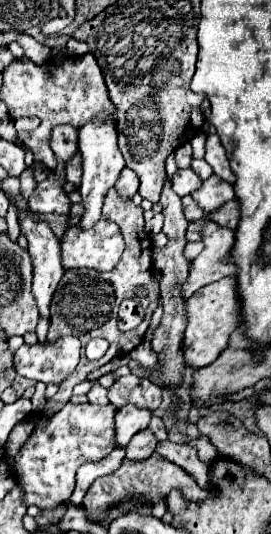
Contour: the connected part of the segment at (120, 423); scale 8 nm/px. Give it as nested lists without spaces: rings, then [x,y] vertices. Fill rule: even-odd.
[[[122,407],[120,411],[116,411],[114,415],[114,443],[116,447],[126,447],[128,441],[132,439],[132,435],[136,435],[138,431],[146,429],[150,423],[152,413],[150,411],[142,411],[138,407]]]

